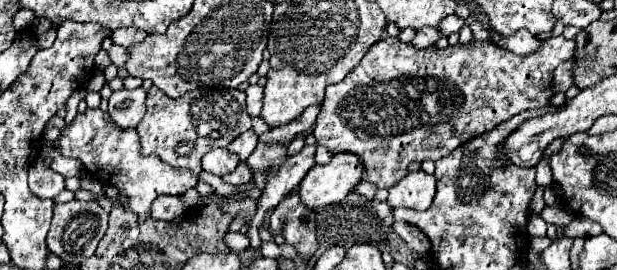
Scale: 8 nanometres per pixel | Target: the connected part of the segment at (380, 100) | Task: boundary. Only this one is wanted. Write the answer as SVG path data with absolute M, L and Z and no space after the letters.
M388 36L370 46L360 64L342 82L326 88L326 98L314 124L314 136L320 146L326 146L332 152L356 154L364 164L364 178L378 188L390 188L408 174L410 162L436 162L460 144L496 128L518 112L548 108L554 98L554 68L570 58L574 58L574 40L564 36L548 38L544 46L530 56L518 56L488 40L474 40L444 50L436 46L418 50Z

